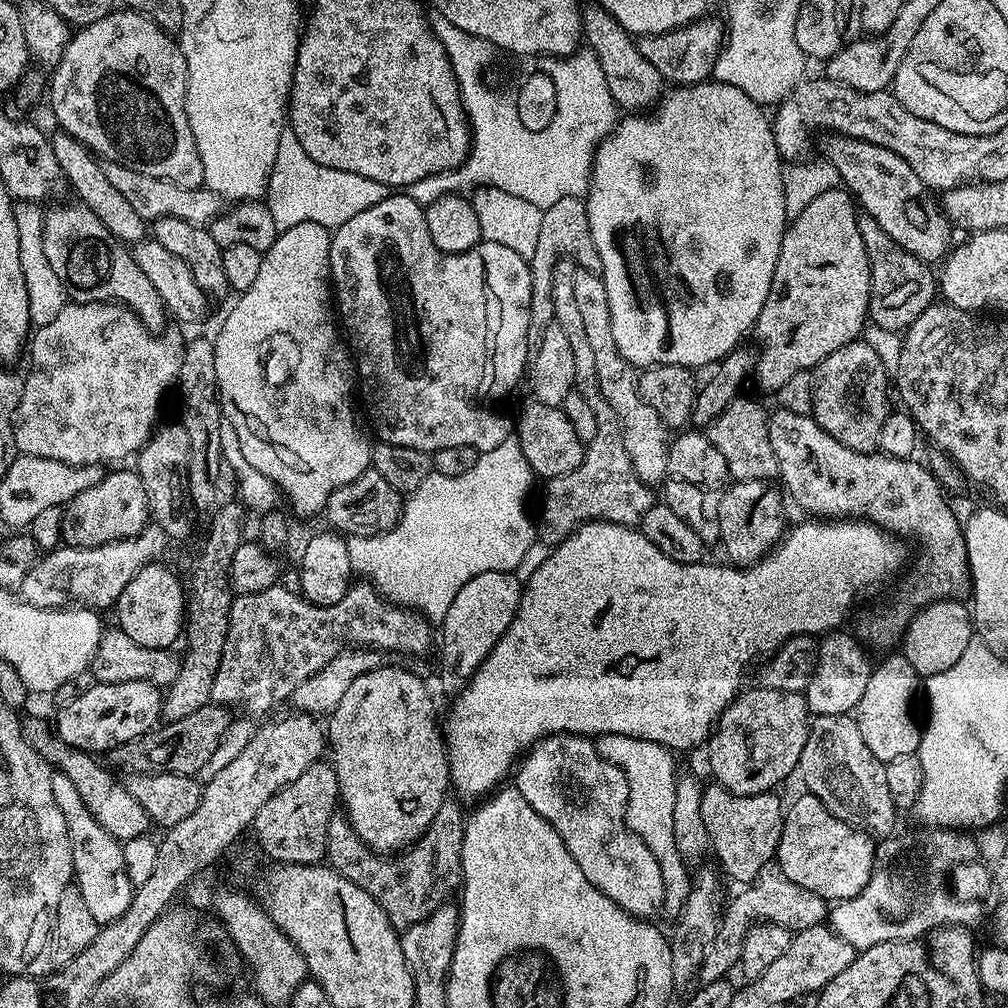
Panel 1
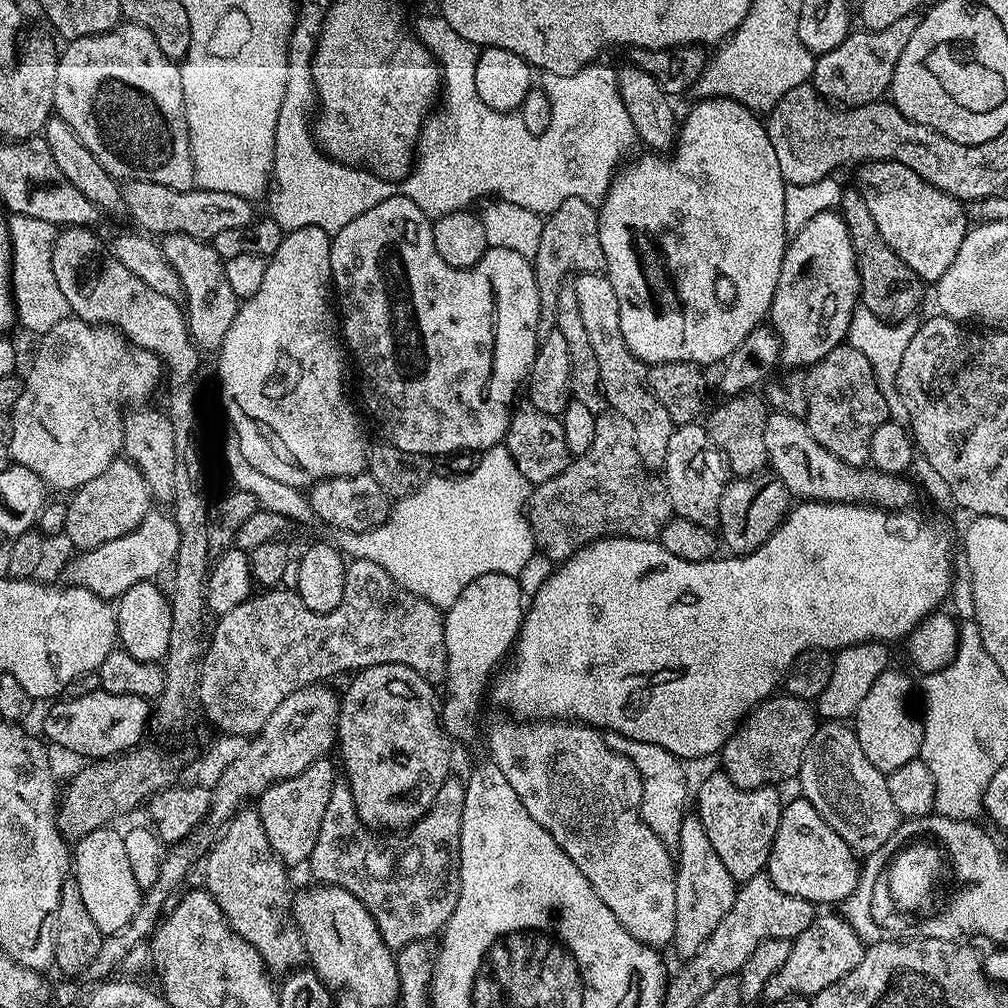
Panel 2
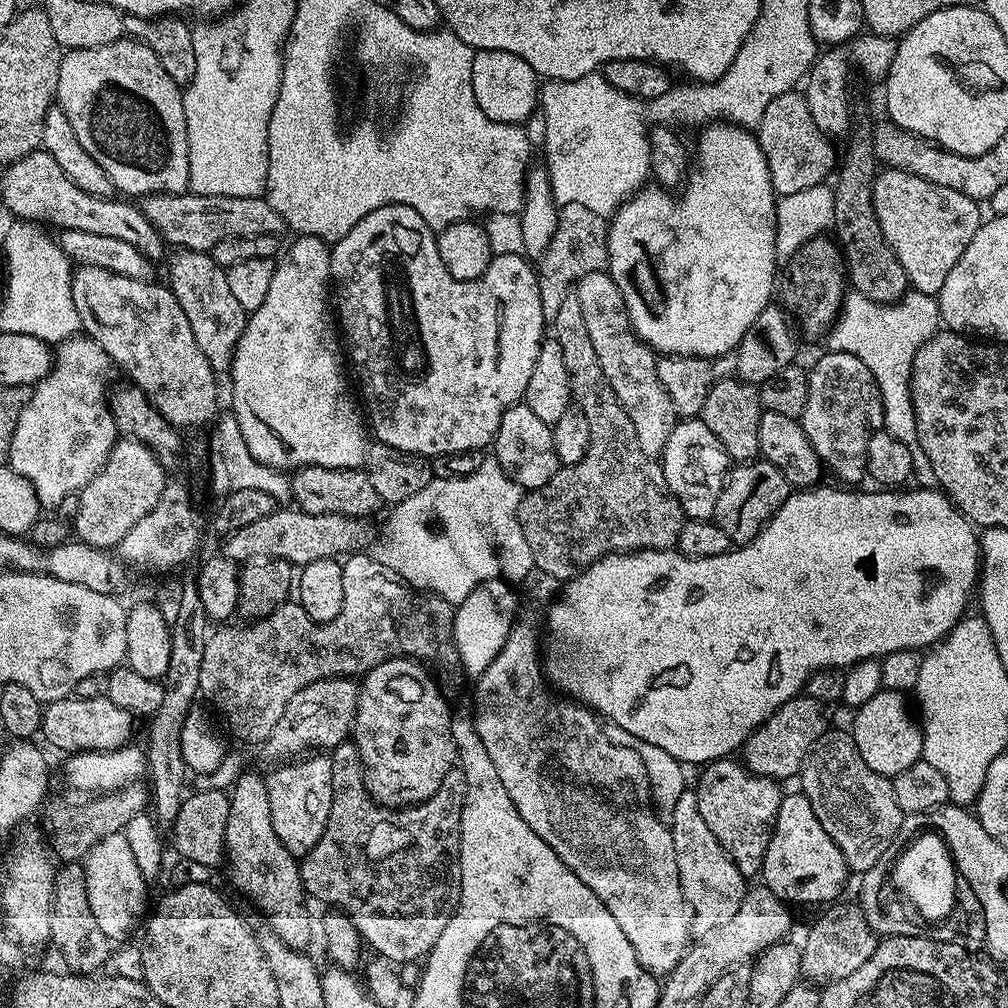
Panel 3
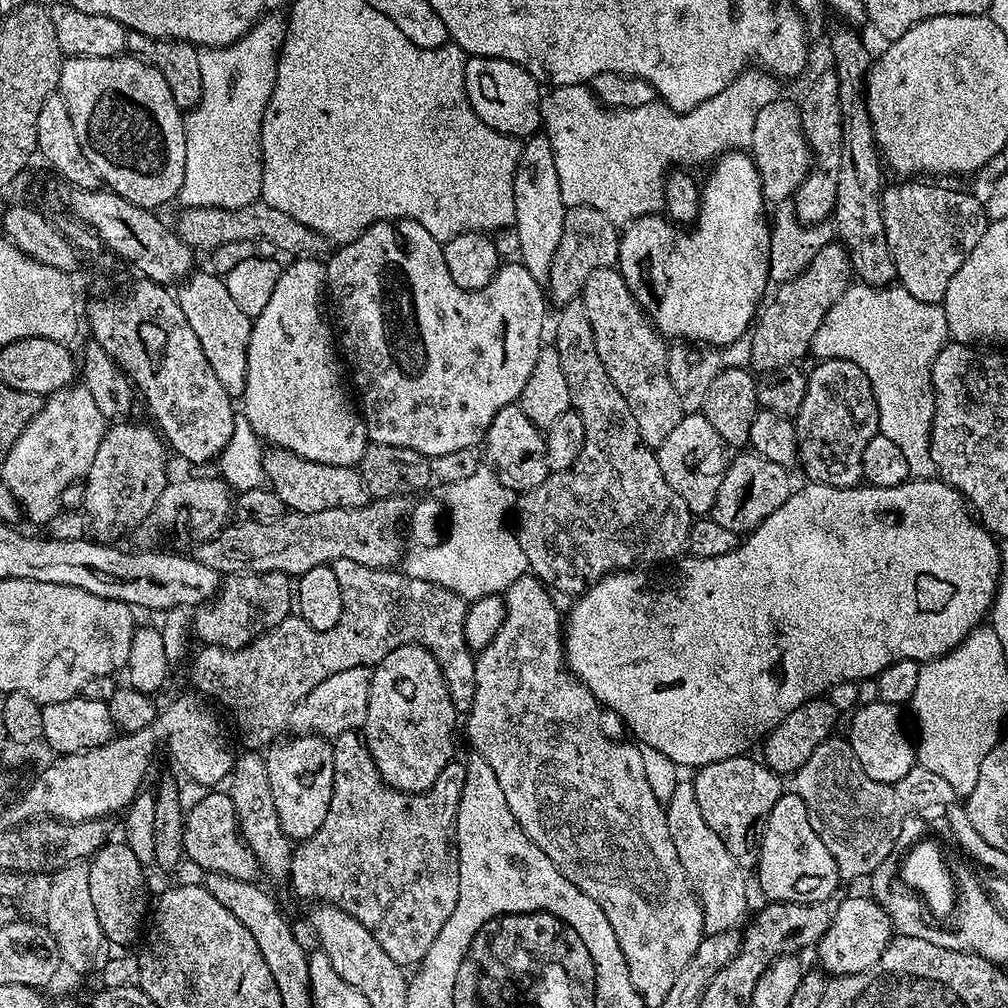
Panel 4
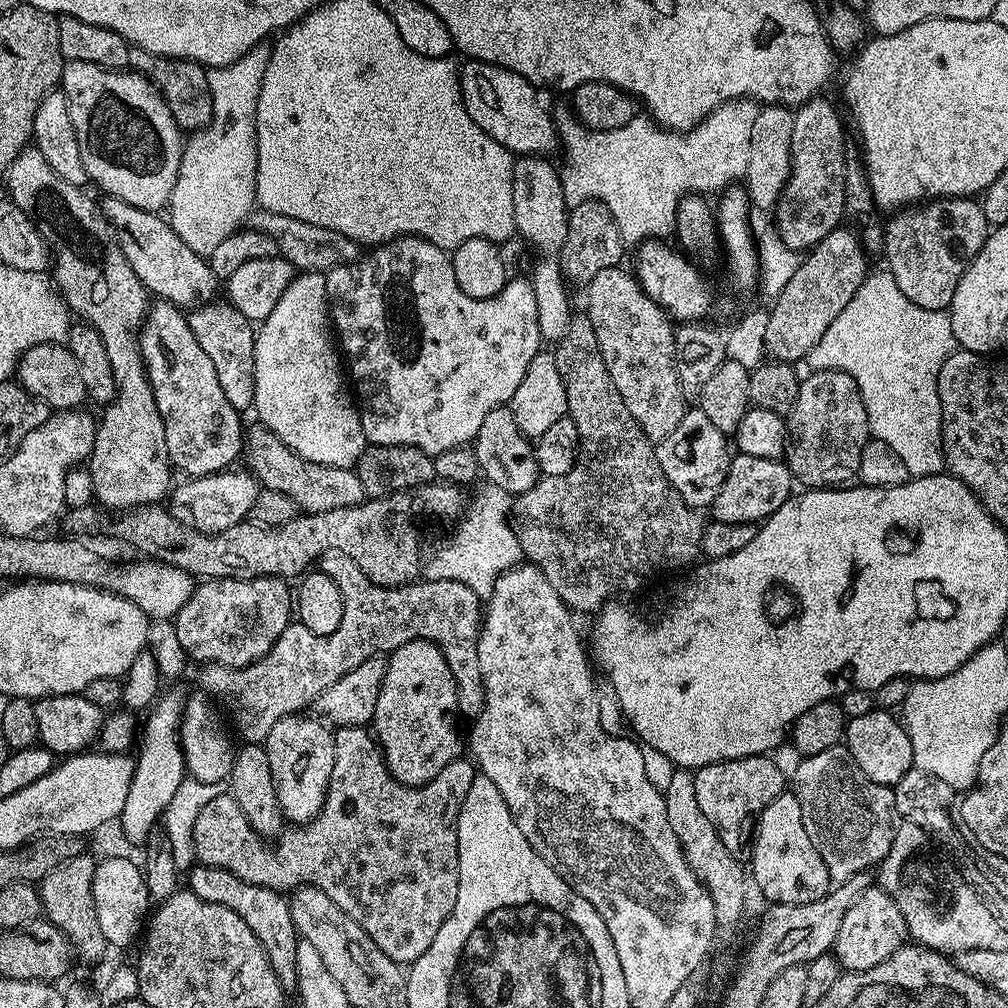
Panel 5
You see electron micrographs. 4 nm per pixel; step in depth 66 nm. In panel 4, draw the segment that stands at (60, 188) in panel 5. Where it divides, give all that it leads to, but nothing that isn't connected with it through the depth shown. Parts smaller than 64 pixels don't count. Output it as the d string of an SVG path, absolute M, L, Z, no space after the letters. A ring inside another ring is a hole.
M116 422L116 424L107 429L102 438L102 442L98 446L98 454L94 454L94 462L90 466L86 479L83 481L84 486L84 506L83 513L87 516L87 531L90 533L91 539L97 542L116 542L119 536L124 536L127 534L131 528L136 528L139 526L143 520L147 521L152 515L154 506L158 502L158 494L162 494L162 490L167 486L170 479L170 473L164 469L164 452L166 453L166 444L162 439L159 431L155 427L149 426L147 428L144 424L124 424L128 422Z

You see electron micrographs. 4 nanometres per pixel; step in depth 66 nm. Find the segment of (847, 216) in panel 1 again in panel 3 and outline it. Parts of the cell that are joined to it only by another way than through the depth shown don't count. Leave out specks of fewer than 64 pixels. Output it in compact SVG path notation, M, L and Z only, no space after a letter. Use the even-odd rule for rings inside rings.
M812 239L808 244L802 245L787 265L788 285L784 288L782 304L798 321L799 331L804 331L808 336L823 337L827 333L840 315L840 306L846 295L846 272L842 267L841 249L835 239L826 239Z

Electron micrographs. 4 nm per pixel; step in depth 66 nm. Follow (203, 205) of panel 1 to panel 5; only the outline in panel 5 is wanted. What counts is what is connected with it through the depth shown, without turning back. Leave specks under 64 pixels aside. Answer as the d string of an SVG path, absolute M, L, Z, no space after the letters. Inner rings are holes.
M254 210L248 215L247 227L266 234L274 242L277 253L292 263L293 269L300 272L323 272L336 268L339 264L352 264L362 255L361 245L338 234L338 230L326 230L326 226L314 226L314 222L298 222L298 218L286 218L286 214L274 214Z

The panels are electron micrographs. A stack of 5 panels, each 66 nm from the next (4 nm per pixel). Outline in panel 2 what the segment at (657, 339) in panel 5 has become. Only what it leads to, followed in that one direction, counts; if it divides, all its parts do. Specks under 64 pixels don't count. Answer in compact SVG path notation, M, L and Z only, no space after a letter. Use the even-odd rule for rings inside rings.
M600 270L581 271L571 283L578 298L578 311L582 314L586 335L590 338L590 347L594 349L594 355L598 358L600 390L604 393L607 407L622 414L622 418L626 418L626 422L634 426L638 458L644 463L645 468L663 469L674 425L670 414L666 414L666 406L662 406L662 402L658 402L658 398L654 398L654 394L648 388L649 365L639 360L622 338L622 326L618 318L620 307L618 296L614 294L614 286Z

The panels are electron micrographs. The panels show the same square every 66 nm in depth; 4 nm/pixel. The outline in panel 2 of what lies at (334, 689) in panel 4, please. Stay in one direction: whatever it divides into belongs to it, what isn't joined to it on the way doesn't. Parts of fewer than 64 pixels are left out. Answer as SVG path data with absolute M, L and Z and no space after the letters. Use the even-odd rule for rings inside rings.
M309 686L300 688L294 694L290 694L290 698L286 698L286 702L282 702L282 706L278 706L278 710L274 710L274 714L270 714L270 718L266 722L266 726L262 726L262 730L248 740L246 750L239 759L235 759L230 766L222 774L222 778L218 779L212 794L212 810L211 819L219 822L226 822L235 812L240 811L242 805L251 798L259 798L267 788L274 786L278 782L282 782L286 778L294 778L298 774L302 774L302 770L306 770L306 766L310 766L315 760L323 760L329 755L328 751L333 751L334 745L337 743L336 738L336 719L340 713L340 696L332 693L328 686Z

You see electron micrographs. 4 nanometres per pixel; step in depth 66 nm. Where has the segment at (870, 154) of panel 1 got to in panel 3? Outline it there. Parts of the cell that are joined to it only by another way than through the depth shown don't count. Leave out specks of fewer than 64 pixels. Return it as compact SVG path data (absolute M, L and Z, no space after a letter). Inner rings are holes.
M885 167L877 171L872 182L872 205L890 250L894 250L902 270L906 270L909 285L927 296L940 293L946 274L954 270L954 262L962 258L982 223L981 205L977 201L902 168Z

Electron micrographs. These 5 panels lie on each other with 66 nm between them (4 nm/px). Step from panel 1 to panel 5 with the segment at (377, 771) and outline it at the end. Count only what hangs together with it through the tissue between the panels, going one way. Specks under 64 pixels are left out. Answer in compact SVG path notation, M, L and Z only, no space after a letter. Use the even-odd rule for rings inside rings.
M411 640L406 642L406 646L398 646L398 650L390 653L370 728L376 737L376 743L384 751L384 764L395 780L409 786L429 784L450 762L461 759L460 715L456 683L438 645L429 640Z

